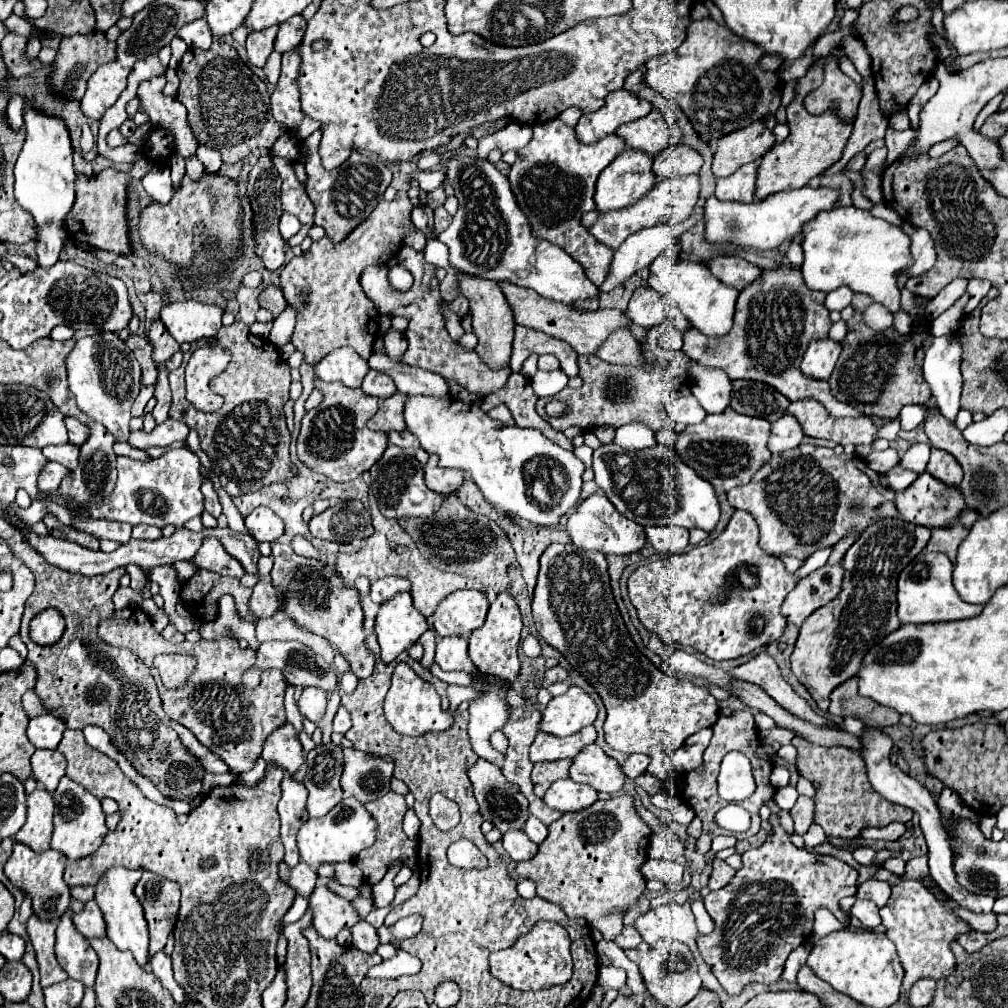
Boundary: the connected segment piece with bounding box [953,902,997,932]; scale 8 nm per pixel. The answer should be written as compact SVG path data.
M953 902L953 912L961 918L967 920L967 924L971 926L971 930L979 930L979 932L991 932L997 926L997 916L995 914L973 914L971 910L959 906Z

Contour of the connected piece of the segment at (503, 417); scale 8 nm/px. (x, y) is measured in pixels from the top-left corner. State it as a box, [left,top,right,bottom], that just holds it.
[489,404,515,426]

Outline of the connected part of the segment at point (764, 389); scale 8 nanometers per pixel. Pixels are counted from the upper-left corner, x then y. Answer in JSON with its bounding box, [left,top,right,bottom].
[731,380,789,422]

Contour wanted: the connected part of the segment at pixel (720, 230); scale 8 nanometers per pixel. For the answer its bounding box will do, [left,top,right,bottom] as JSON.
[705,188,841,250]

